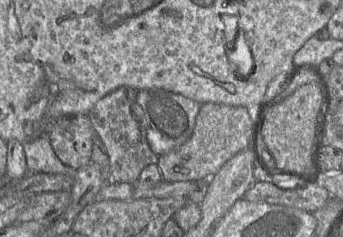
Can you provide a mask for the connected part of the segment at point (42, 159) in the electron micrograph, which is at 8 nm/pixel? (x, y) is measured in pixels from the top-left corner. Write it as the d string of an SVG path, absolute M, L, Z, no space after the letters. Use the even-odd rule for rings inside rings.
M47 136L23 143L29 173L61 174L73 177L74 171L66 166L55 154Z

